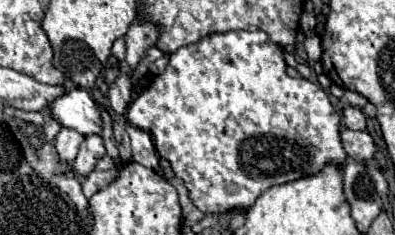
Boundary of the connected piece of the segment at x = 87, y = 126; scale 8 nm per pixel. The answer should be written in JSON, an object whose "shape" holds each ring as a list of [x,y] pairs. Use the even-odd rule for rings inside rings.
{"shape":[[[72,89],[52,103],[54,119],[82,135],[102,135],[102,115],[88,91]]]}

